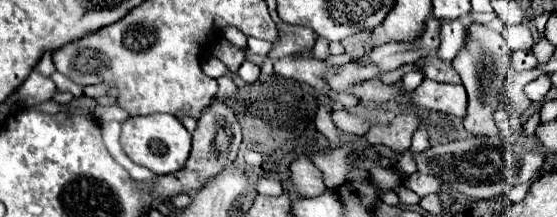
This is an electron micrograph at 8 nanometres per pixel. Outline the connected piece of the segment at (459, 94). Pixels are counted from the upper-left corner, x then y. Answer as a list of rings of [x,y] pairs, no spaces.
[[[423,79],[423,83],[411,93],[411,105],[421,111],[443,111],[449,115],[465,117],[467,91],[463,85],[449,85]]]

